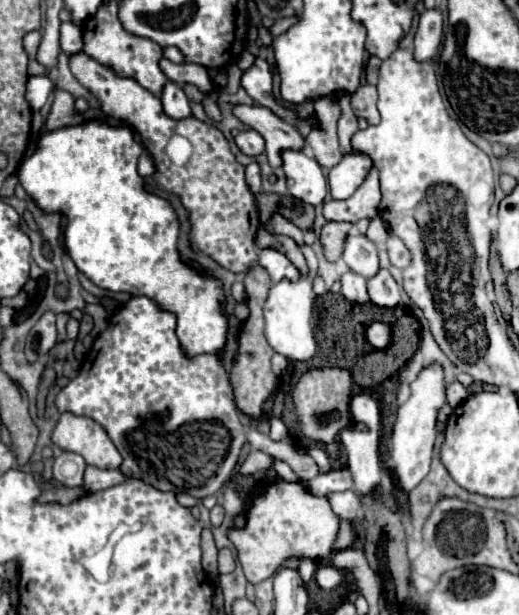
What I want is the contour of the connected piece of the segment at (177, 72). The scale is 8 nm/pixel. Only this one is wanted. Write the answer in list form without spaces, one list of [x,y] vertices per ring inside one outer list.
[[[161,59],[159,67],[167,75],[167,79],[177,81],[179,85],[193,83],[193,85],[197,85],[201,89],[201,93],[209,93],[211,91],[211,79],[207,75],[207,69],[201,67],[201,65],[193,65],[193,63],[177,65],[177,63],[171,63],[169,59]]]

